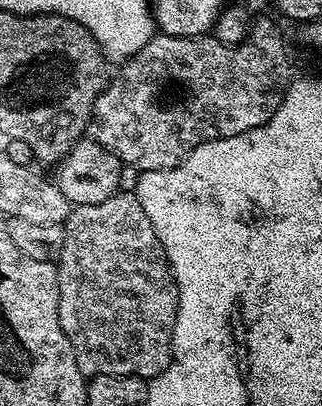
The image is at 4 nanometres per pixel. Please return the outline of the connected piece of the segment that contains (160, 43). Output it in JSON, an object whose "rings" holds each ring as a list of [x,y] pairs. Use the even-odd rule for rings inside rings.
{"rings":[[[260,17],[251,22],[250,39],[245,39],[241,45],[227,45],[216,40],[211,35],[203,37],[166,37],[157,35],[150,39],[150,43],[146,43],[146,47],[142,47],[142,51],[138,51],[134,56],[128,58],[119,66],[120,74],[113,76],[109,80],[107,87],[98,95],[98,99],[92,108],[92,120],[90,122],[90,137],[102,147],[109,149],[112,154],[120,158],[125,166],[133,165],[136,171],[158,171],[159,169],[172,169],[179,161],[184,160],[184,156],[190,151],[194,151],[194,147],[198,147],[207,141],[213,141],[219,137],[229,137],[230,135],[238,135],[250,131],[259,125],[265,125],[274,115],[274,111],[278,111],[278,107],[284,102],[284,96],[289,85],[294,80],[292,74],[292,65],[288,62],[288,49],[284,46],[284,37],[280,34],[280,29],[268,17]]]}

